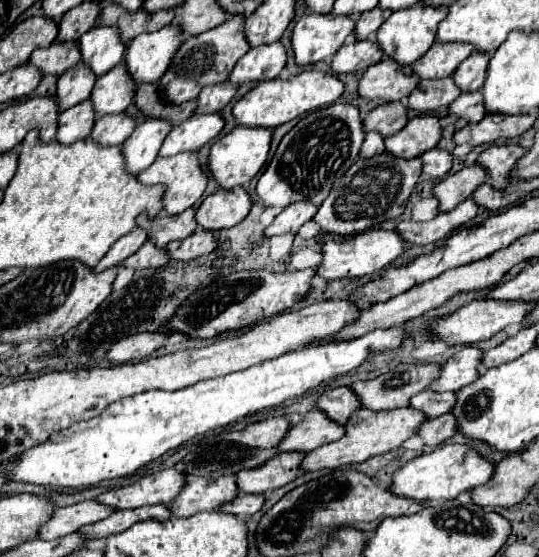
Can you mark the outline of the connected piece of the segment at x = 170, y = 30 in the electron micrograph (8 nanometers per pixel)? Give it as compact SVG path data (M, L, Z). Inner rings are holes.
M172 24L150 32L150 34L140 34L132 42L126 44L124 52L124 62L128 76L136 82L156 82L168 68L174 52L178 46L184 42L180 38L180 30Z

